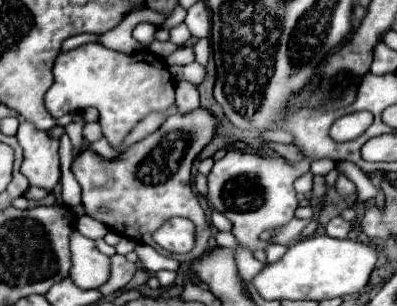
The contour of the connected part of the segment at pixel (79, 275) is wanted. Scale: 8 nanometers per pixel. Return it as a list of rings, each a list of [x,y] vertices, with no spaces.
[[[78,231],[70,237],[72,249],[72,281],[82,289],[98,289],[110,279],[110,257],[98,251],[96,243]]]

